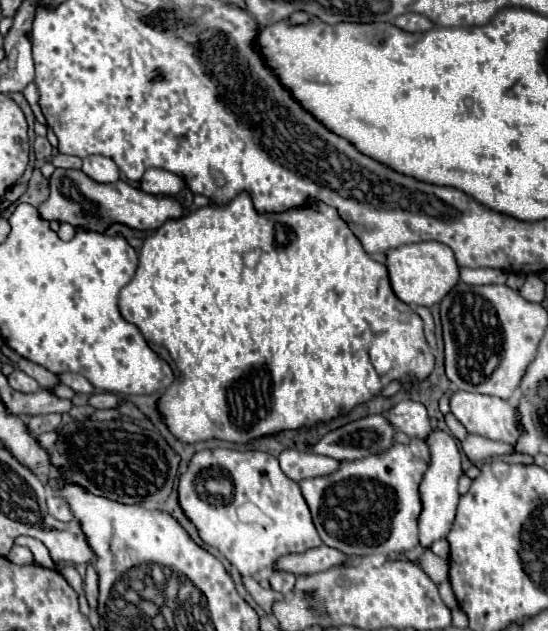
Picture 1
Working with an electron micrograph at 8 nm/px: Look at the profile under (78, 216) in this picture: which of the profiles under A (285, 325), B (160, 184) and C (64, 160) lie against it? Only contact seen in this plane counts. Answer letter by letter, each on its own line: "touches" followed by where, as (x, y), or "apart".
A: touches (169, 219)
B: touches (154, 194)
C: touches (67, 168)

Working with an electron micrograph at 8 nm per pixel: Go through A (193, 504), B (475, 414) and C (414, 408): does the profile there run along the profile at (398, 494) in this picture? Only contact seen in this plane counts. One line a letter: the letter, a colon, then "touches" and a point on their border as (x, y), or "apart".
A: touches (310, 513)
B: apart
C: touches (418, 438)

